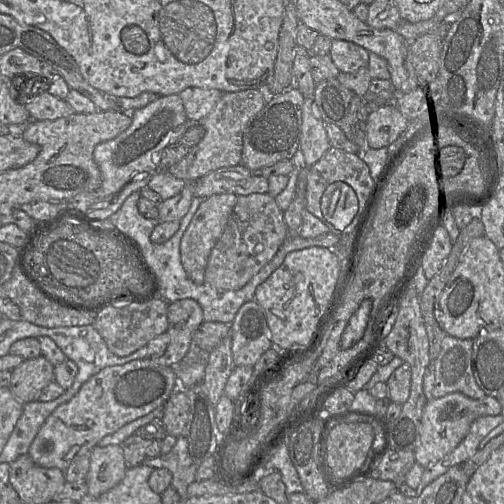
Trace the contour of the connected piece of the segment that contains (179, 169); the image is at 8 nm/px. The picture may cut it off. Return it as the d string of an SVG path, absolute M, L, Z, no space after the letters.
M258 89L223 93L212 111L199 122L204 127L203 138L168 171L176 178L193 183L212 171L241 164L245 127L265 104L265 99Z

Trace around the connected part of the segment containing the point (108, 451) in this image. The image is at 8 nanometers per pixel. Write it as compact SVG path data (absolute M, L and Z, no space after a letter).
M121 445L95 446L86 476L88 495L98 497L119 484L127 470Z

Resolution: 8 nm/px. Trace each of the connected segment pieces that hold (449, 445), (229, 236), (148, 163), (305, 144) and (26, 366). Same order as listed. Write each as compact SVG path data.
M430 360L430 365L426 368L423 377L423 391L427 398L427 404L421 419L420 441L414 451L416 463L424 468L437 463L451 453L467 436L472 423L477 418L500 415L502 408L500 402L489 395L476 400L460 392L453 392L440 398L433 398L434 380L433 361Z
M267 193L237 196L229 221L212 248L204 273L204 283L224 290L238 290L260 271L289 236L283 211Z
M179 94L159 96L145 107L132 112L131 125L117 137L99 143L93 152L93 158L98 165L102 184L97 190L98 203L90 209L105 208L107 200L123 203L134 190L147 186L159 169L159 154L172 141L179 138L189 126L184 105Z
M305 98L302 106L299 149L292 158L294 168L313 166L330 147L325 123L313 99Z
M42 355L25 359L11 372L9 388L22 404L39 401L42 390L54 380L54 367Z

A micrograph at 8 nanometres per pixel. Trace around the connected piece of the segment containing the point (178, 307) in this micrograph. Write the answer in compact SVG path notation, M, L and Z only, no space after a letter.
M185 298L168 303L168 329L170 342L161 355L152 355L159 365L171 366L179 363L189 350L192 333L203 321L201 306L194 299Z

